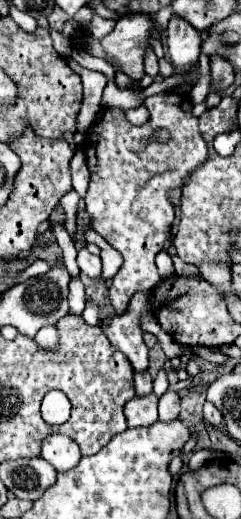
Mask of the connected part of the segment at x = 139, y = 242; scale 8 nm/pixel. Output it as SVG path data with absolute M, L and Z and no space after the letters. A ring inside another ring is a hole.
M160 93L160 95L150 95L144 99L144 107L150 111L150 119L148 123L136 127L132 125L126 115L124 109L102 109L96 117L96 121L92 123L92 127L88 129L90 133L86 135L82 149L86 155L86 165L88 171L92 173L90 177L90 185L88 191L84 195L86 201L86 209L92 215L92 227L96 233L100 233L114 249L118 249L124 255L124 265L120 267L120 271L114 275L112 285L110 285L110 301L116 309L116 313L124 311L128 305L128 299L138 293L138 291L150 291L156 287L156 283L160 281L154 257L156 253L162 251L164 243L170 237L170 229L174 223L174 207L166 197L166 191L174 189L174 187L182 187L182 181L206 159L206 143L198 131L198 119L192 115L192 101L188 95L184 93ZM156 129L166 129L170 133L170 139L166 143L158 143L152 141L152 133ZM164 171L172 173L172 187L158 187L158 185L150 185L152 175L164 175Z

